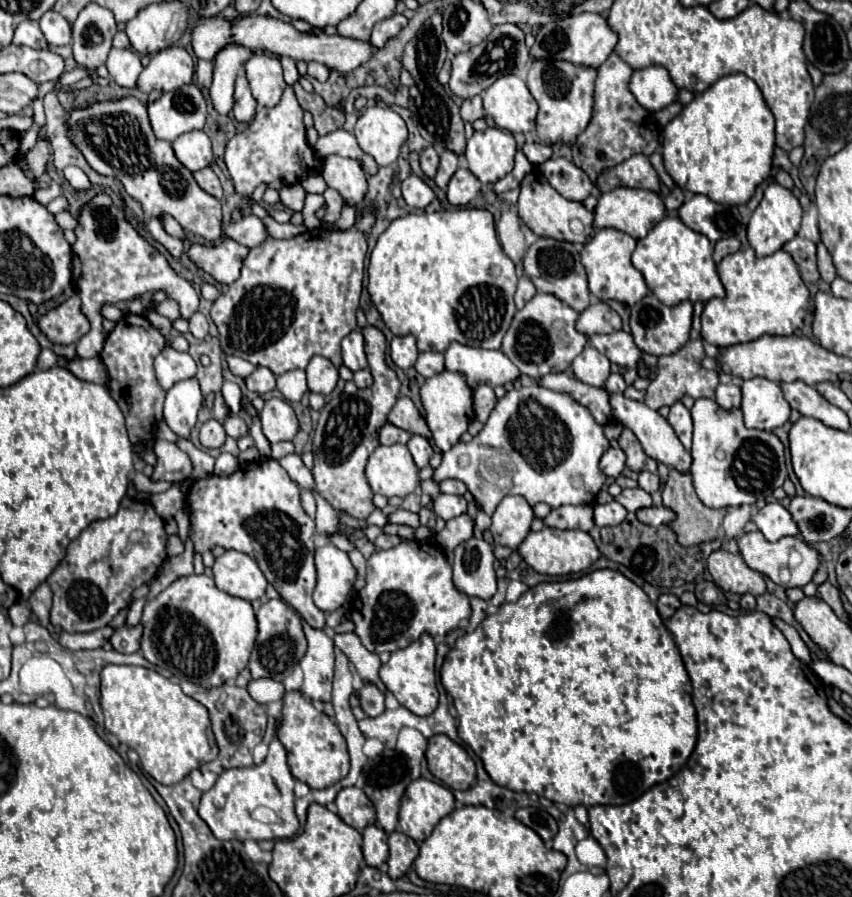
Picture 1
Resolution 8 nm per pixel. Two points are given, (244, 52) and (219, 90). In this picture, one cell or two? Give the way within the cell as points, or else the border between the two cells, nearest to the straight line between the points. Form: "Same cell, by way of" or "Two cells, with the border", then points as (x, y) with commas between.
Same cell, by way of (231, 71)

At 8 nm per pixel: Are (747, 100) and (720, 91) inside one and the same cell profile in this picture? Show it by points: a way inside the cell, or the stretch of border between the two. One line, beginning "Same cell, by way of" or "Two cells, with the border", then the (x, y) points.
Same cell, by way of (736, 95)

